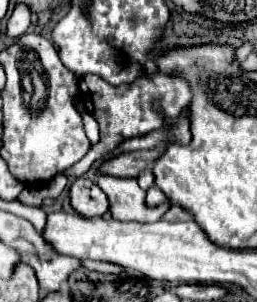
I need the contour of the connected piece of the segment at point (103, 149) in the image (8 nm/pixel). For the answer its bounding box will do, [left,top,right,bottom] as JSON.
[63,74,192,183]

